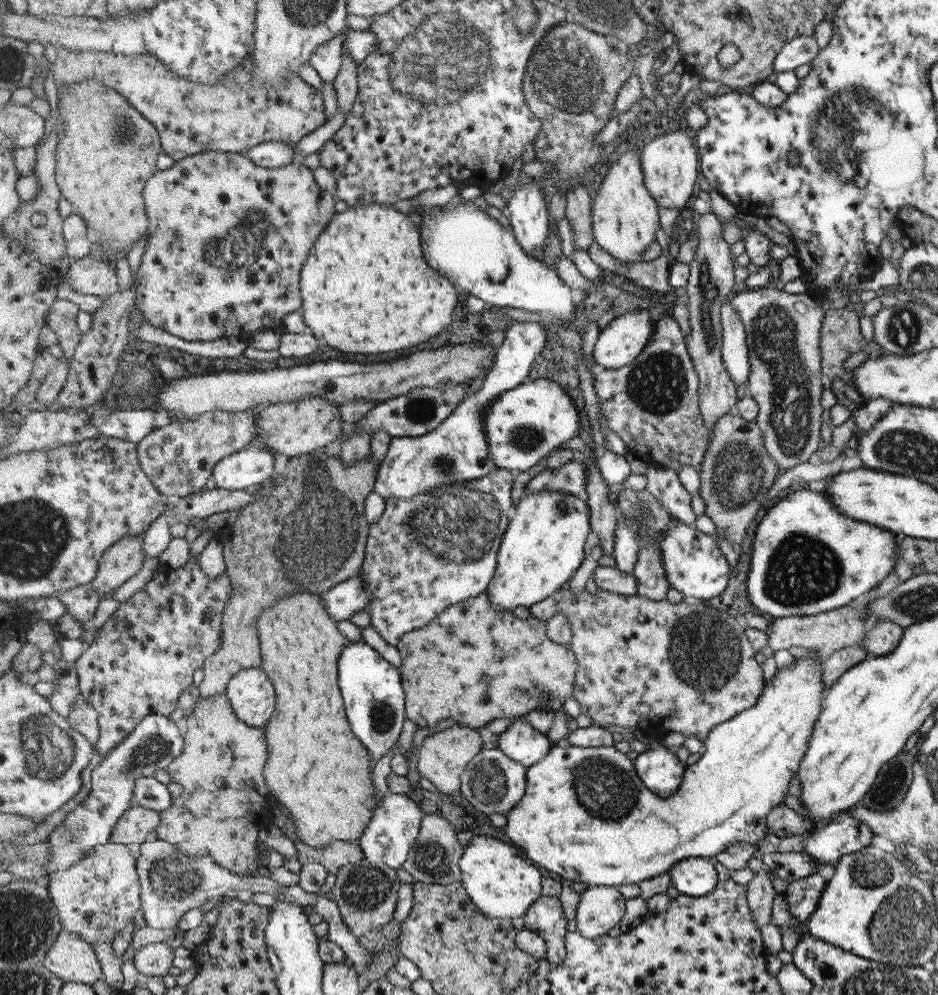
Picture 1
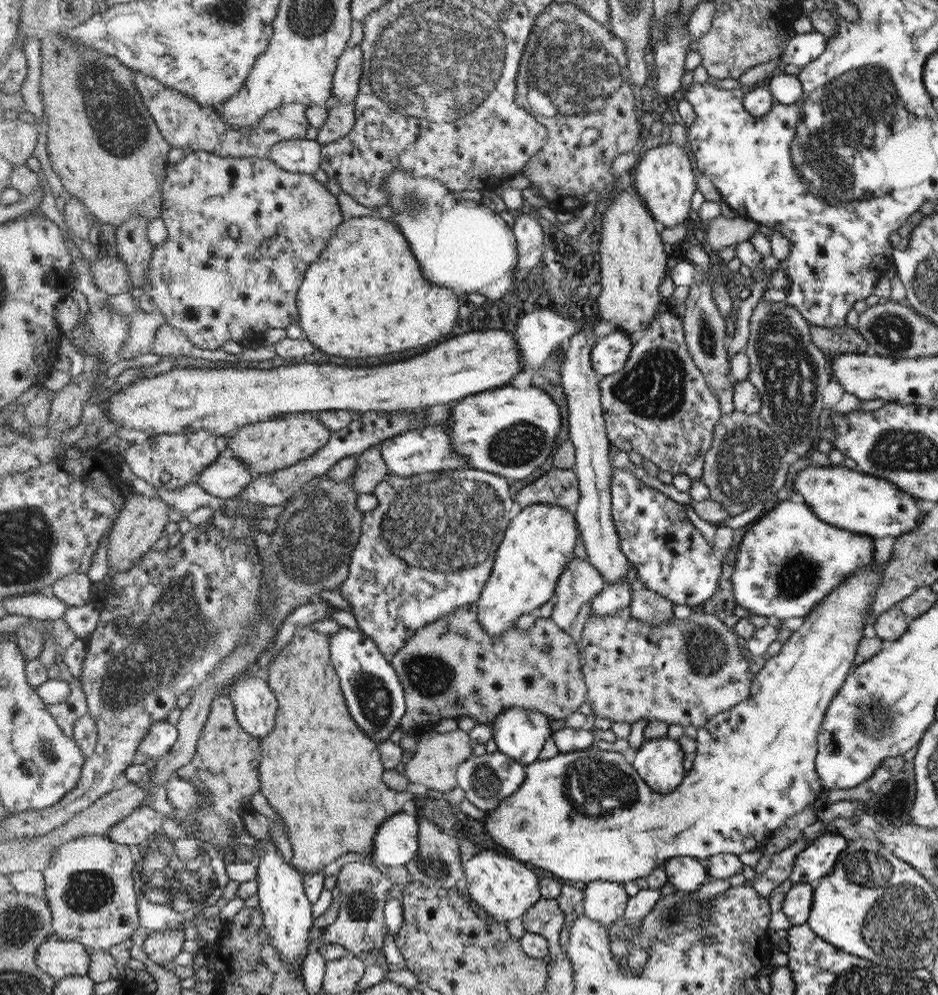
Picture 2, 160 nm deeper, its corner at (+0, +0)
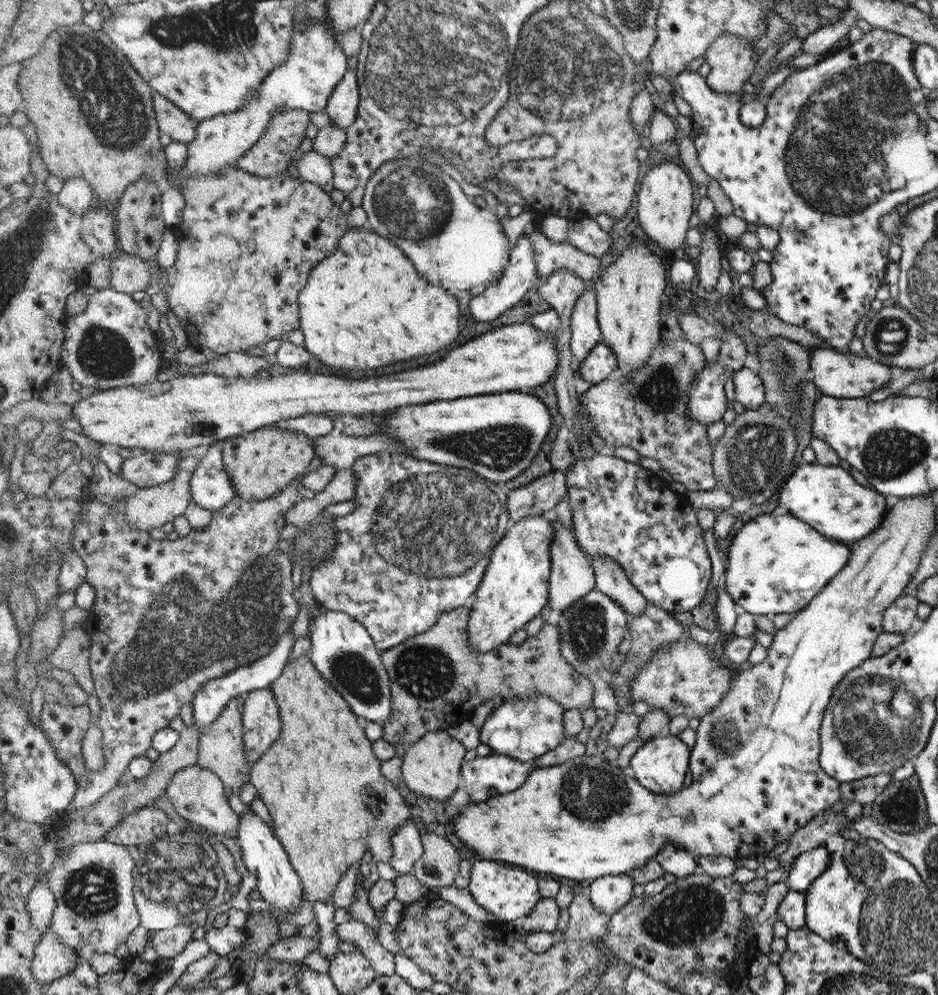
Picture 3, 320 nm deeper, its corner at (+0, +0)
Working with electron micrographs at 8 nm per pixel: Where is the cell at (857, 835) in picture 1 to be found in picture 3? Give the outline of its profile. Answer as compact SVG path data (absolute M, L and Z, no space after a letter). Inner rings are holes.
M818 846L813 850L800 854L794 860L784 880L788 888L796 892L805 892L816 879L828 870L831 854L825 846Z

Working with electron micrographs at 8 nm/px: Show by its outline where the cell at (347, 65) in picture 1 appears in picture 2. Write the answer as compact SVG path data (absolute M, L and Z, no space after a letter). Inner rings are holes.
M338 100L328 111L326 122L318 129L316 140L324 145L346 136L355 123L354 108L354 100L346 104Z

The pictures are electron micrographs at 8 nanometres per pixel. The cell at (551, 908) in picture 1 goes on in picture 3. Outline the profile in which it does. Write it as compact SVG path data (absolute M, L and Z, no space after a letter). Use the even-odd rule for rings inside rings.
M555 897L545 898L536 903L536 906L528 913L528 916L518 918L516 922L510 922L510 924L514 924L514 928L518 924L526 932L554 933L557 930L560 909Z

